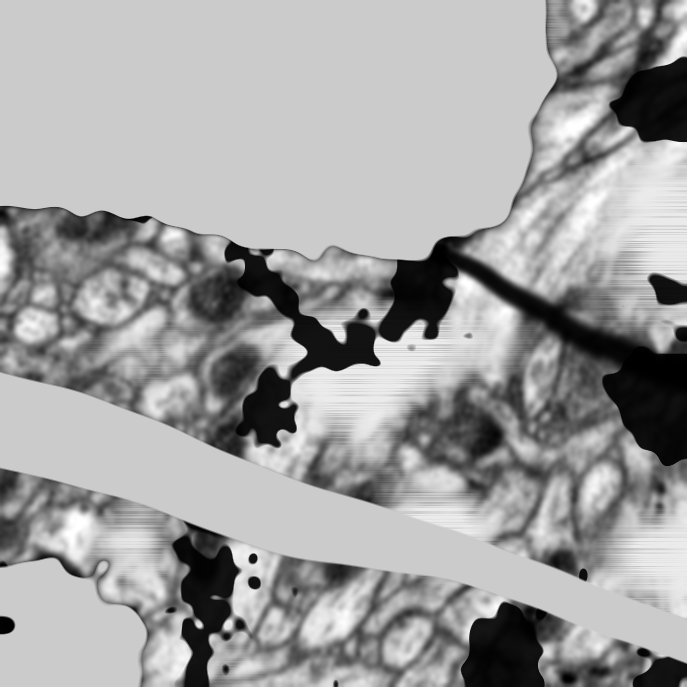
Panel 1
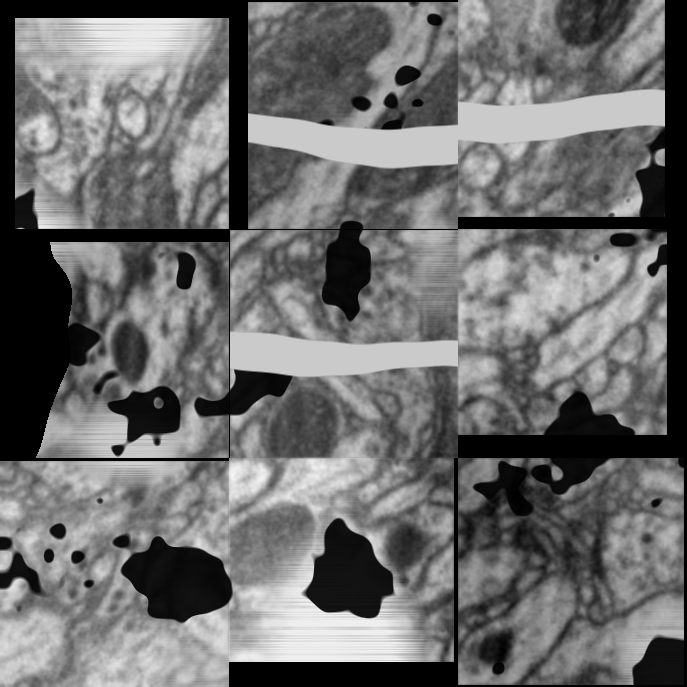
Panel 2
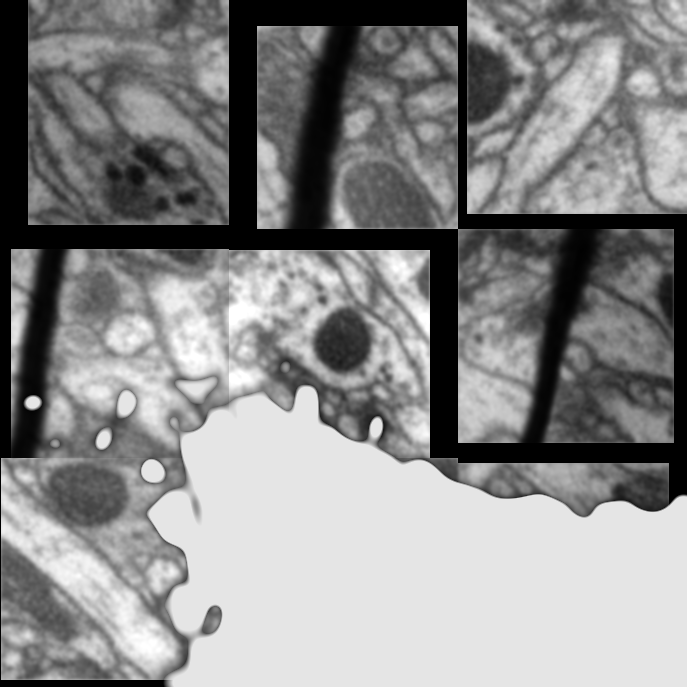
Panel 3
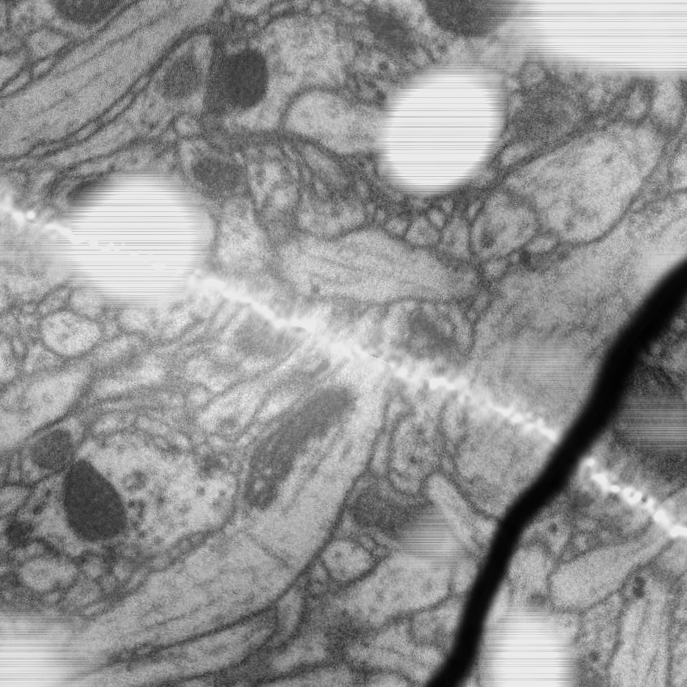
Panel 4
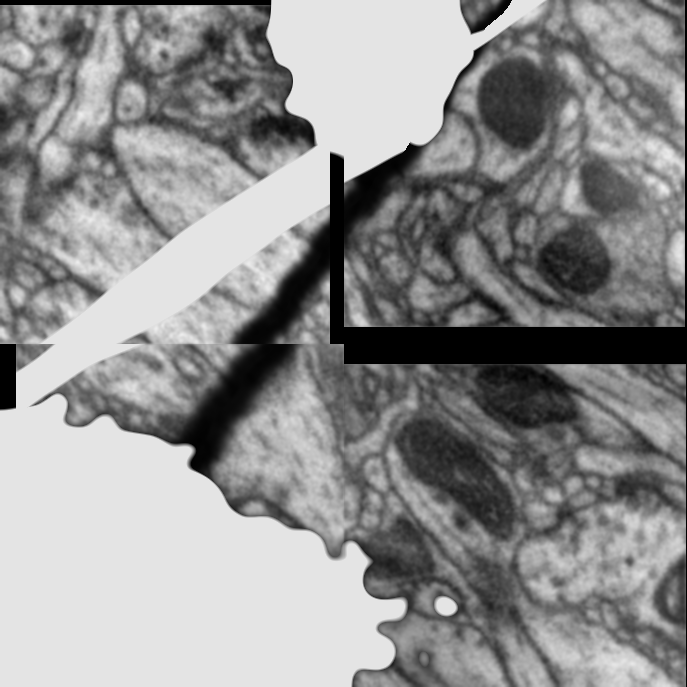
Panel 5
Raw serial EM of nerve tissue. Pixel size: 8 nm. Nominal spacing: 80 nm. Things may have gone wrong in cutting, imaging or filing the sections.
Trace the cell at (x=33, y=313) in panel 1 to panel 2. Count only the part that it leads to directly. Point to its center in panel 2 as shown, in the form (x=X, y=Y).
(x=480, y=167)

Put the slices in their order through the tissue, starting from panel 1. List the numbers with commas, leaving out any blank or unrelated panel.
1, 4, 5, 3, 2

